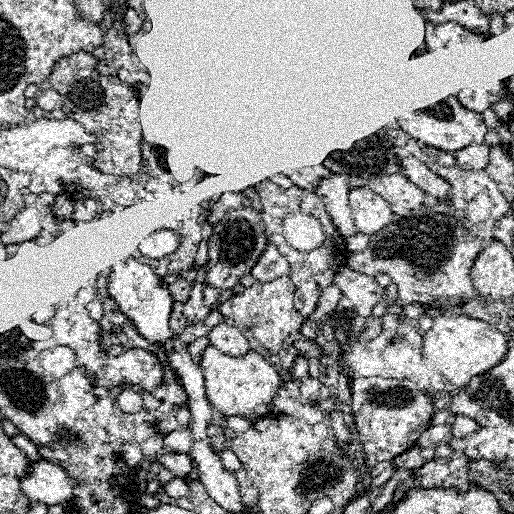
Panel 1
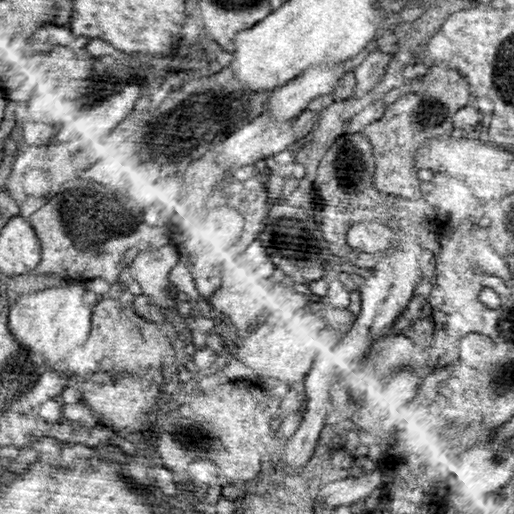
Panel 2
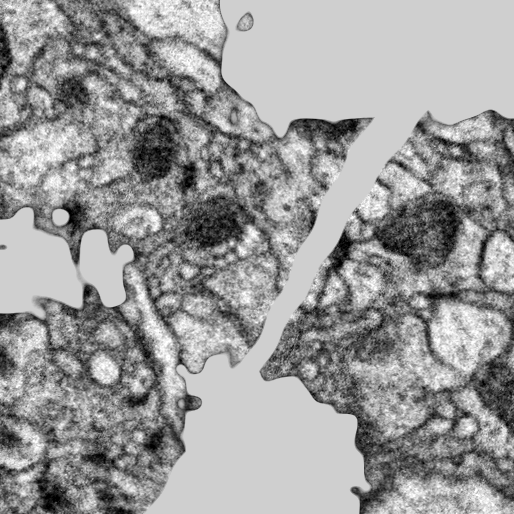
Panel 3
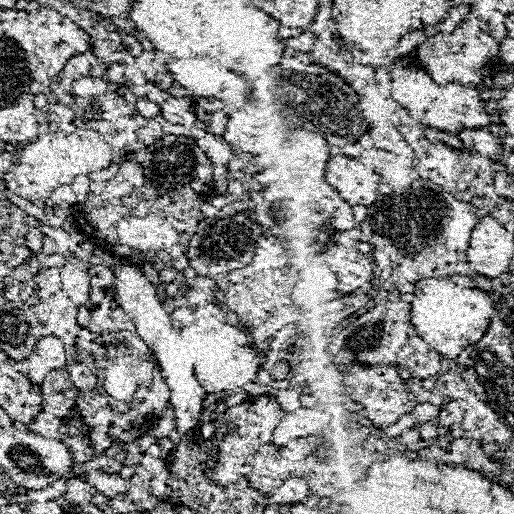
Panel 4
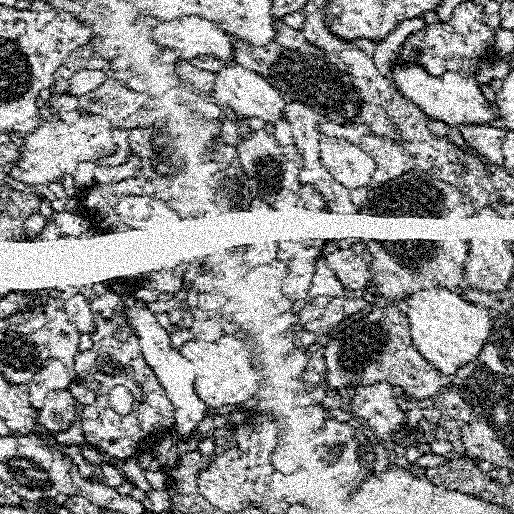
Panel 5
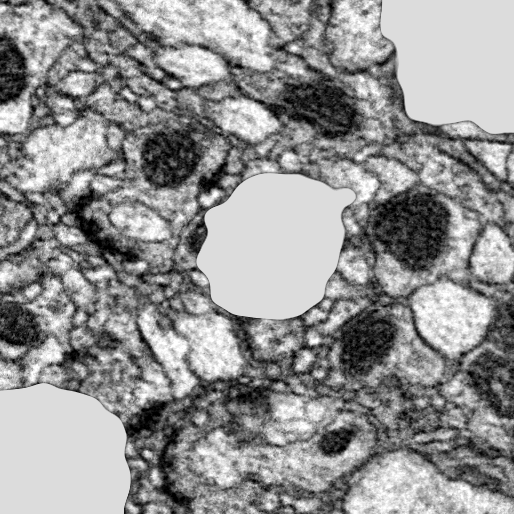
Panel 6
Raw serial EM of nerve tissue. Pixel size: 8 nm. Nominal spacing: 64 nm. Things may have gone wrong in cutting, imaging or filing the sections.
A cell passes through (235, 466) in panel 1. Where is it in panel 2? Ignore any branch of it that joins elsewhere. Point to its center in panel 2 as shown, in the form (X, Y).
(288, 423)

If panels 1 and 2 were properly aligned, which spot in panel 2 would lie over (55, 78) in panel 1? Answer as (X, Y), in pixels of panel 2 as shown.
(461, 96)

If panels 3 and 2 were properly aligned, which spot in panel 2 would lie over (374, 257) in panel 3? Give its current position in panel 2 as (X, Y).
(142, 242)

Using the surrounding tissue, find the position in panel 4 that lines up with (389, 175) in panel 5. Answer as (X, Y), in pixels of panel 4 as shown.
(391, 186)

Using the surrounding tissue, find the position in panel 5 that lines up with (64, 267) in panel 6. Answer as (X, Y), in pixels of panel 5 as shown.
(68, 297)

